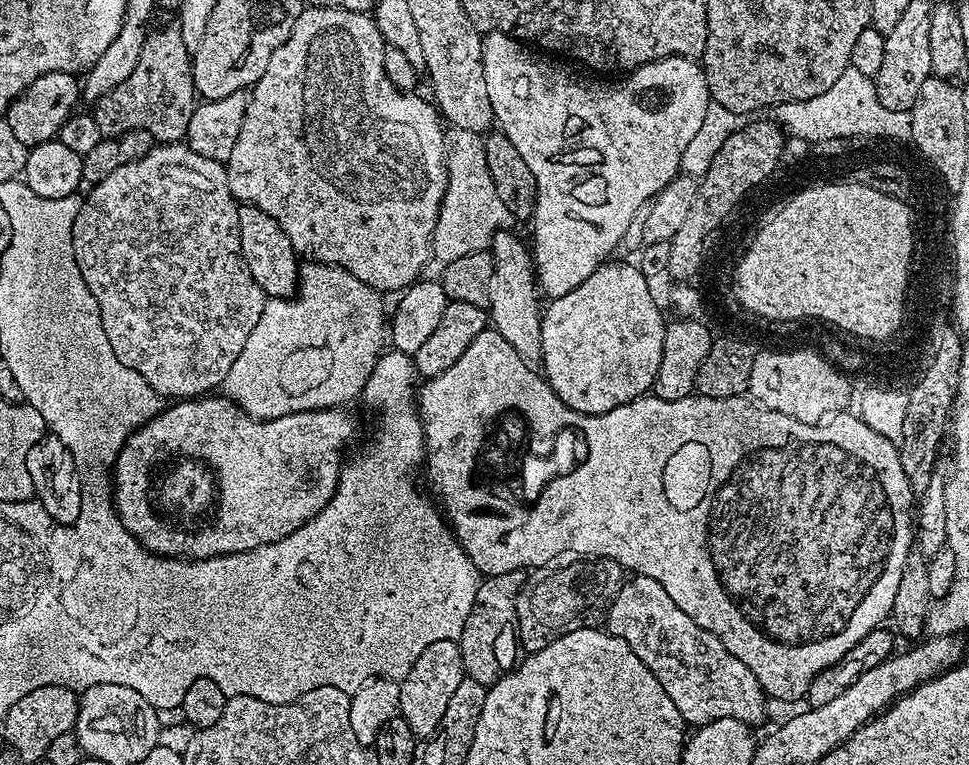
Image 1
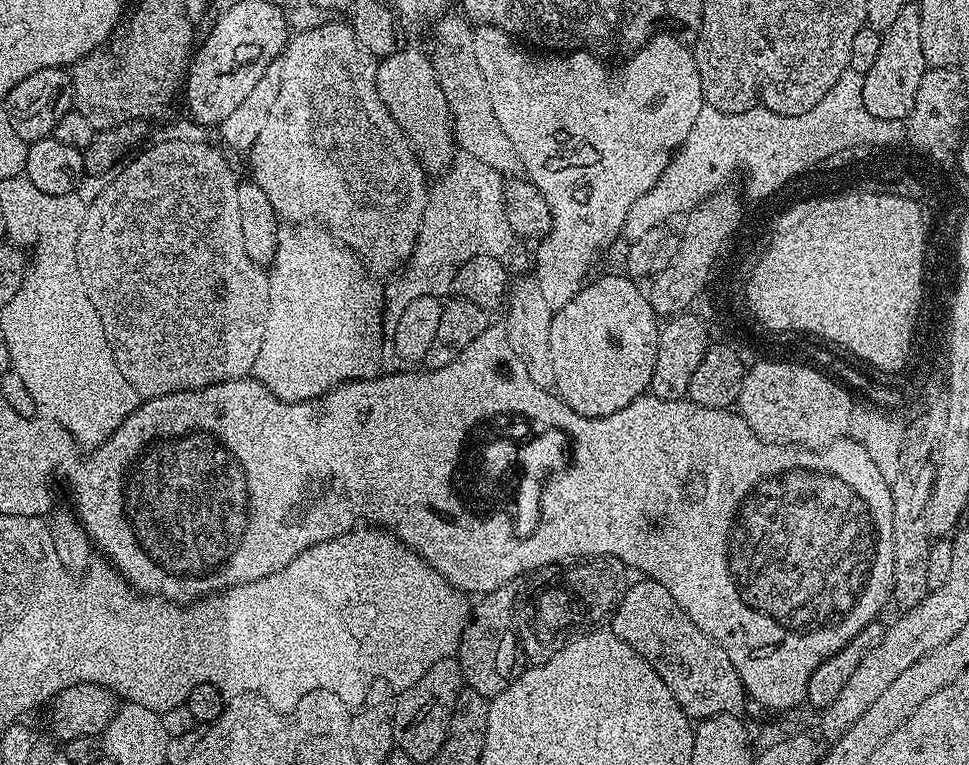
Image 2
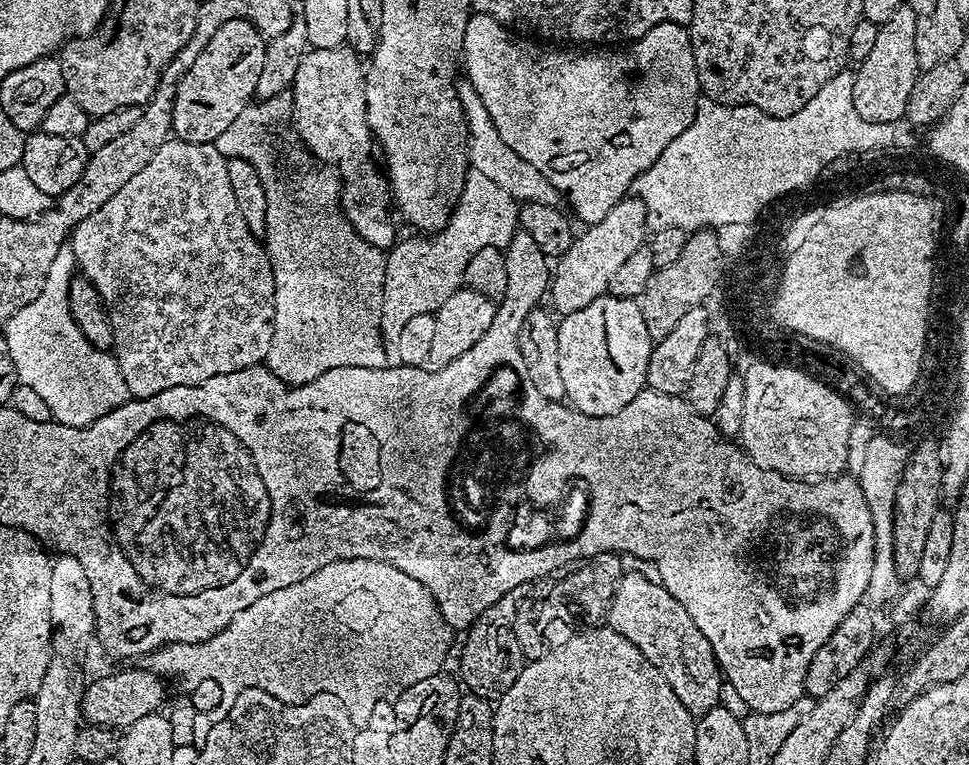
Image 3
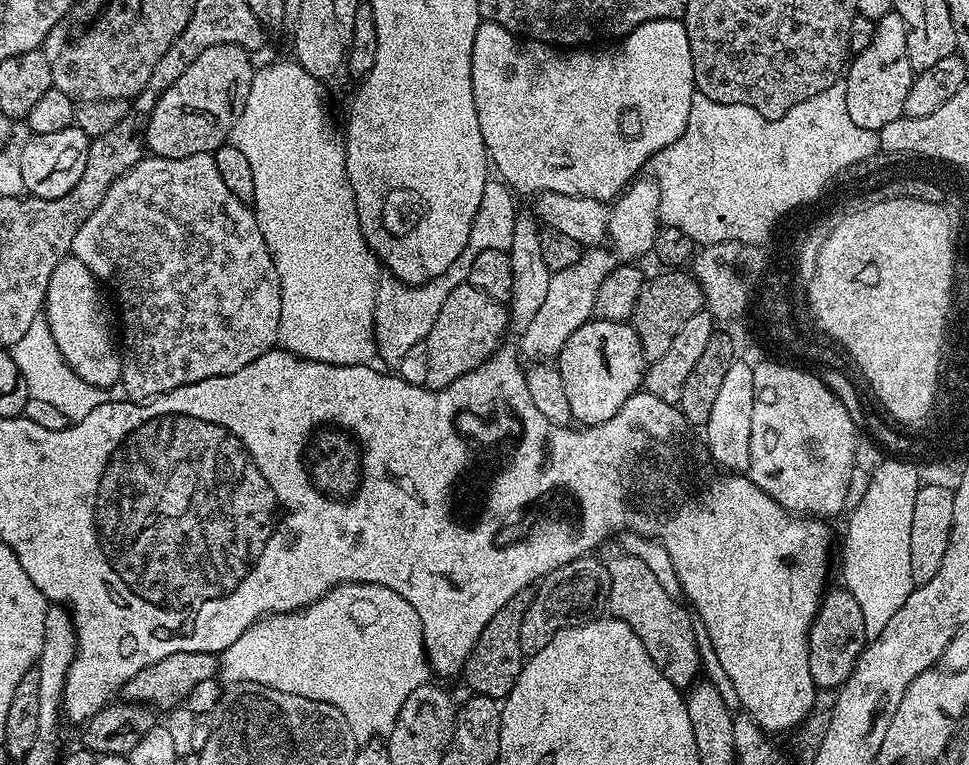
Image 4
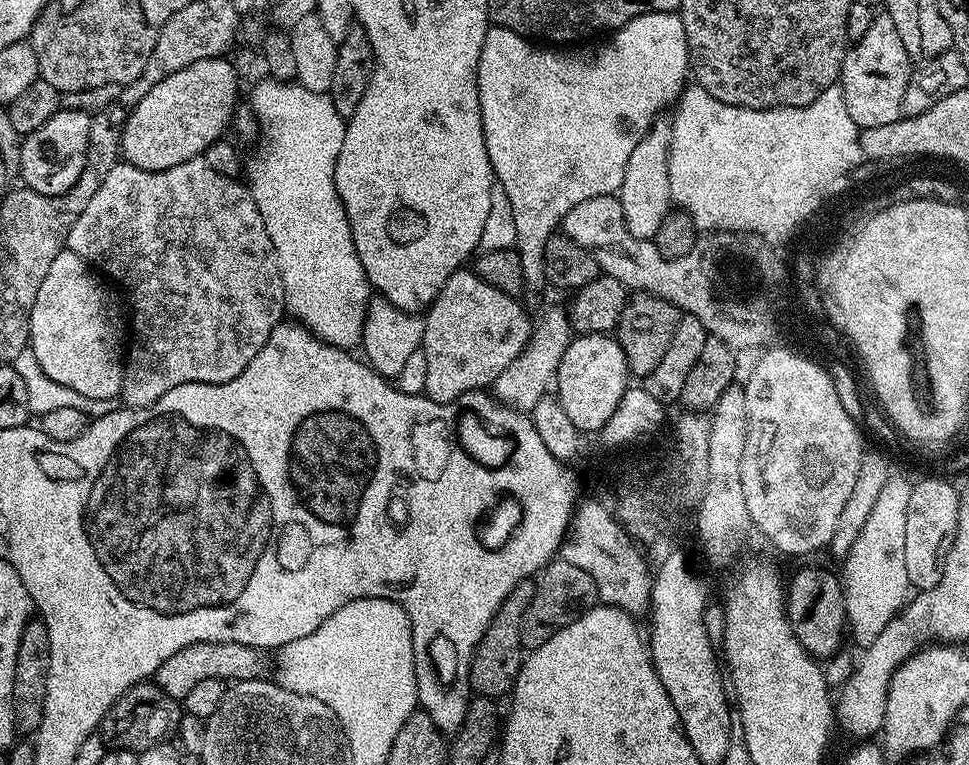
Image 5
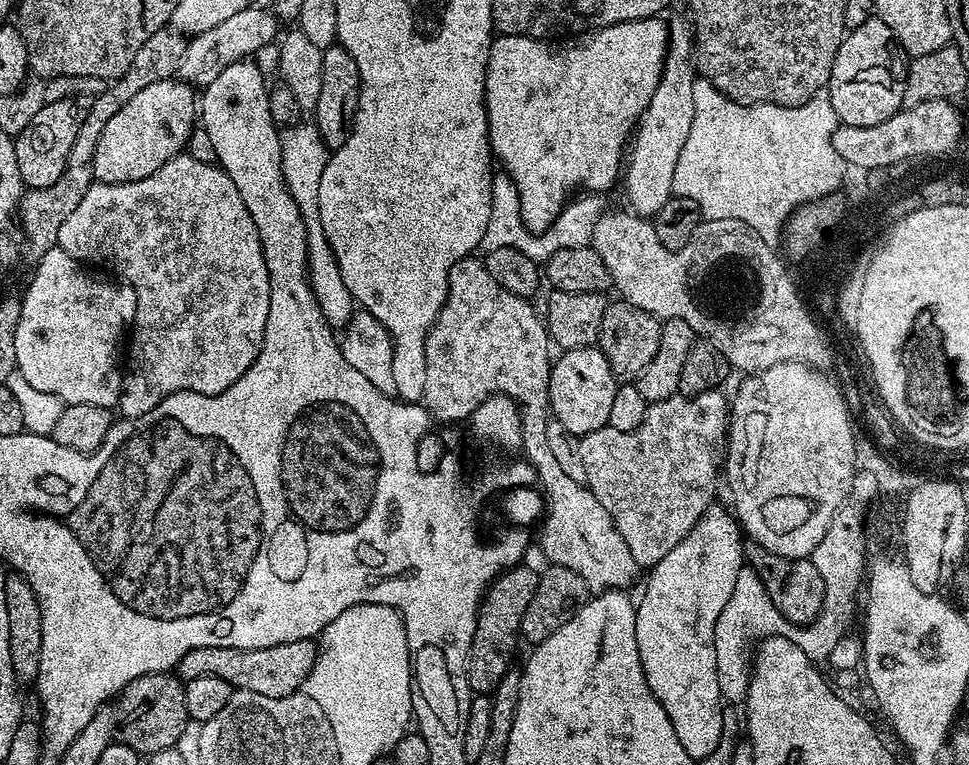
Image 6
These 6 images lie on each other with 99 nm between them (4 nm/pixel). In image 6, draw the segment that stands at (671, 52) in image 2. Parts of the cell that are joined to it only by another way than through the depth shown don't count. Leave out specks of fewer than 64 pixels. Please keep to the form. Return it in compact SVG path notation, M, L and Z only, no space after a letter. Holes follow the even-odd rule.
M648 16L645 20L631 20L621 24L611 24L585 32L575 39L568 38L563 42L535 40L525 36L501 36L493 39L486 62L486 86L484 87L484 105L488 111L488 141L492 147L492 155L499 167L507 172L518 190L518 202L522 210L522 222L531 232L544 232L556 221L565 204L577 194L604 194L612 183L622 174L622 161L626 149L633 139L636 125L641 114L646 110L654 90L658 90L660 75L664 69L664 56L668 52L668 24L663 19Z

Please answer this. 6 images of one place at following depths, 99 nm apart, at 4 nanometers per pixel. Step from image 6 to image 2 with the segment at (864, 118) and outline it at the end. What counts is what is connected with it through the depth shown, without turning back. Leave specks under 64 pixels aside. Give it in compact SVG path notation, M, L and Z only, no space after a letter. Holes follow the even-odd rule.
M916 2L902 6L898 19L881 35L882 46L878 50L874 66L870 66L870 70L863 73L863 105L877 118L907 120L914 106L918 82L922 82L922 74L926 70L922 58L922 21L918 14L919 9L919 3Z

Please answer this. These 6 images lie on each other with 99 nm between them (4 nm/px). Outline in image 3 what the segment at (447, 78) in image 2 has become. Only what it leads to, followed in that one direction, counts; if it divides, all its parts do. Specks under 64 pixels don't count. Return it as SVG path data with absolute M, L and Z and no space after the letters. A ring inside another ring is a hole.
M460 82L456 85L456 93L460 99L460 105L464 111L464 121L468 127L468 162L471 171L483 174L506 190L520 204L537 204L538 206L550 206L559 209L562 204L562 195L554 185L539 173L526 158L514 154L506 142L502 142L502 134L498 134L498 126L490 122L490 114L486 111L486 105L472 84Z

